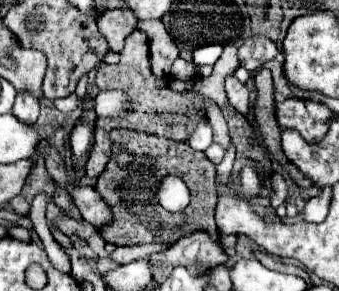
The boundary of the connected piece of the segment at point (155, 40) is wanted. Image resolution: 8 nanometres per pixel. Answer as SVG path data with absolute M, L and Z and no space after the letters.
M140 20L137 28L150 38L150 62L152 62L152 72L154 76L162 78L170 74L172 62L178 58L180 50L166 32L164 24L160 20Z

